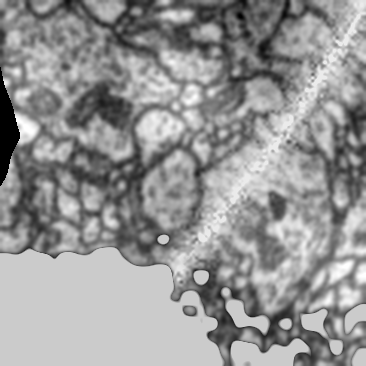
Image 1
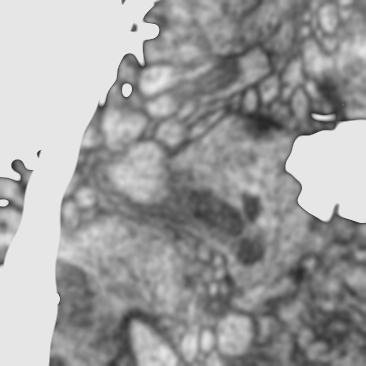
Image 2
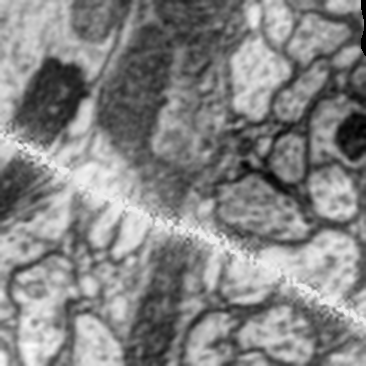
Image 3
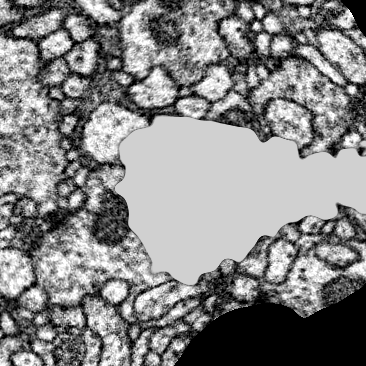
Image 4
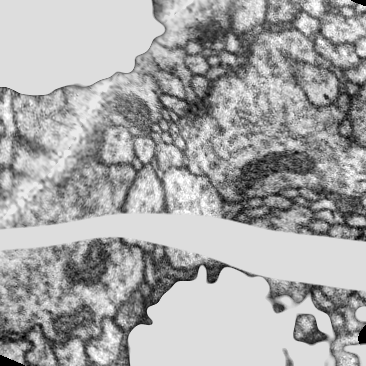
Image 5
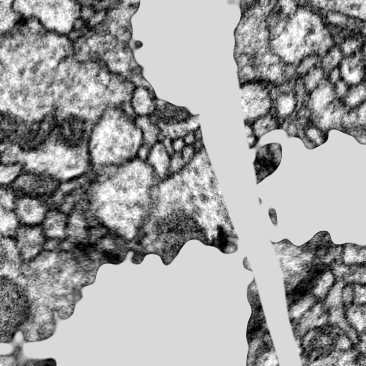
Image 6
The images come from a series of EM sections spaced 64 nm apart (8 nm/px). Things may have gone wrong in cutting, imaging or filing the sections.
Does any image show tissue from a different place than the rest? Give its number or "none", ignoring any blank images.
3

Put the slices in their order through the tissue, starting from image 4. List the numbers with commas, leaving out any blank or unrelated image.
4, 5, 2, 1, 6

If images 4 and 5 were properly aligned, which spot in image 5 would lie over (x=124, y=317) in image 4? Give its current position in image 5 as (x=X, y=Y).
(x=350, y=106)

